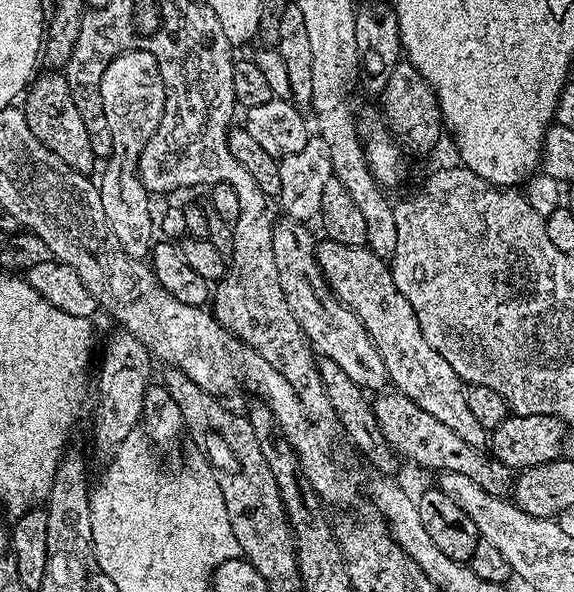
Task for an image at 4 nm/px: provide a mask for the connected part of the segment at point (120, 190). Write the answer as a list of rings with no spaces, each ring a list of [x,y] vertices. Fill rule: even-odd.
[[[137,50],[121,52],[112,62],[108,62],[104,78],[100,78],[100,98],[112,138],[111,152],[105,161],[106,169],[98,184],[100,199],[104,204],[108,226],[118,237],[121,246],[130,257],[143,260],[151,253],[154,244],[152,234],[156,228],[155,225],[153,228],[150,216],[152,196],[138,176],[138,160],[144,146],[148,146],[152,134],[156,134],[160,126],[166,101],[164,78],[156,58]]]

